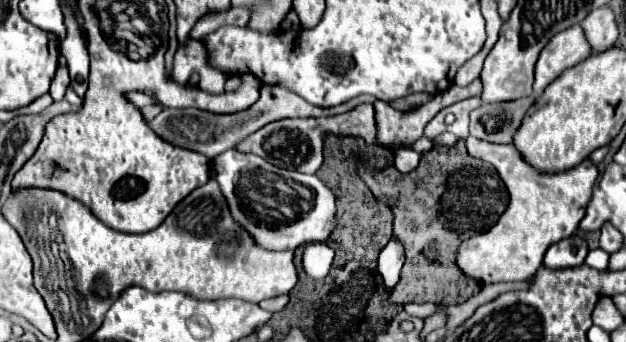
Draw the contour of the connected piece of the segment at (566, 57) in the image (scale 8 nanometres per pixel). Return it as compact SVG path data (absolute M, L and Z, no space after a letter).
M571 26L559 34L555 34L547 46L541 50L539 60L535 64L535 96L541 96L545 86L551 84L559 74L575 64L583 62L591 56L591 46L587 44L581 26Z

